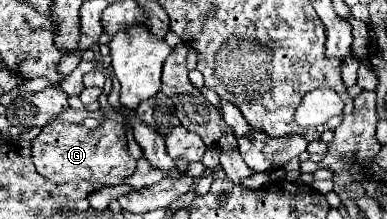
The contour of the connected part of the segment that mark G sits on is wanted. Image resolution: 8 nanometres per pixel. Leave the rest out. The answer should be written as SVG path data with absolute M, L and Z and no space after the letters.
M55 119L43 127L43 131L31 141L31 145L35 169L53 183L85 179L105 185L119 185L121 179L129 177L137 167L137 159L133 159L127 151L123 123L111 119L103 119L95 129Z

